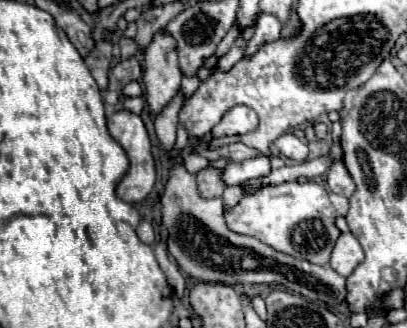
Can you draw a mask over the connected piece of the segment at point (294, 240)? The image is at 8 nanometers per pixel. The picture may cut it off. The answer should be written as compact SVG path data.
M285 182L263 188L245 196L235 208L227 210L225 220L233 232L253 236L279 252L309 260L313 264L329 262L331 250L341 234L335 226L335 208L329 202L327 190L317 182Z

